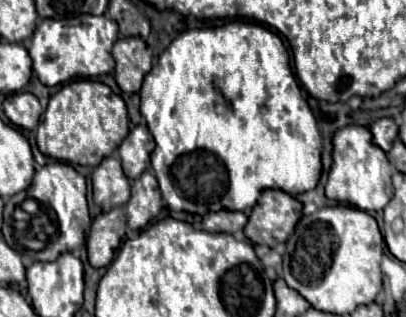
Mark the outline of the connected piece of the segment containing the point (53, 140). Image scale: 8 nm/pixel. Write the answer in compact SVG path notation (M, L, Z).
M77 79L63 85L49 99L43 121L37 127L36 142L43 155L67 161L71 165L95 167L119 147L127 133L129 117L125 101L101 81Z

